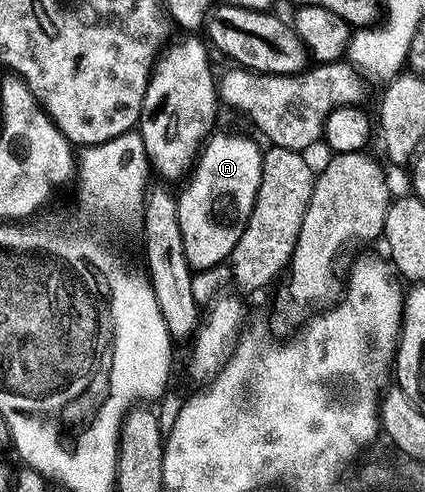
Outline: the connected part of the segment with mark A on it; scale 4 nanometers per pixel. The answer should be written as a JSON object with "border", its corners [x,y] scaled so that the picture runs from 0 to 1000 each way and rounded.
{"border":[[[506,266],[494,272],[475,297],[466,325],[442,366],[426,378],[419,402],[419,451],[424,453],[424,486],[431,488],[433,518],[449,549],[494,547],[539,524],[555,494],[572,478],[586,439],[593,437],[595,417],[602,413],[605,390],[612,388],[616,364],[619,297],[607,297],[588,278],[569,270],[520,270]]]}

